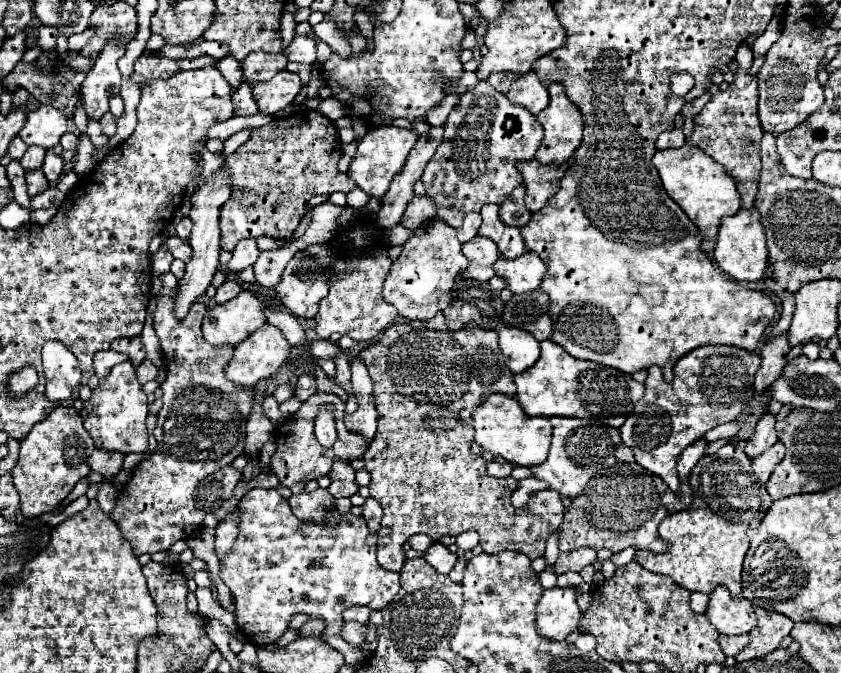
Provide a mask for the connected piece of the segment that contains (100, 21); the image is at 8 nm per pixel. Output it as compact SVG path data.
M116 1L114 5L100 5L94 9L90 25L96 29L96 35L82 49L82 55L92 55L96 59L102 43L106 43L110 35L126 35L126 39L132 39L136 35L136 11L126 1Z

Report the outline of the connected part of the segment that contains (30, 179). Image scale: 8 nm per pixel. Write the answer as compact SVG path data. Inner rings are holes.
M42 169L26 171L26 185L28 185L28 195L30 195L30 197L40 195L42 191L46 191L46 189L48 189L48 181L46 181Z

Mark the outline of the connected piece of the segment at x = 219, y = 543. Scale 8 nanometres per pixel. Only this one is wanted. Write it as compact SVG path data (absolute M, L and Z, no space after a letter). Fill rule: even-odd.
M236 507L232 513L226 515L226 519L216 527L216 555L224 557L232 551L232 545L238 539L238 515L240 509Z

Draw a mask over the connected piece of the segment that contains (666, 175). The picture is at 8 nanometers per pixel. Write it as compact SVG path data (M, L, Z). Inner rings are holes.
M684 143L680 149L662 149L656 151L652 159L654 167L660 173L660 179L664 183L664 189L670 197L676 199L680 209L696 223L696 227L702 233L700 249L704 253L712 253L716 245L716 235L720 227L720 219L724 215L736 215L740 209L740 195L736 191L736 181L728 175L724 167L714 163L708 155L704 155L698 147L692 147L690 143Z

